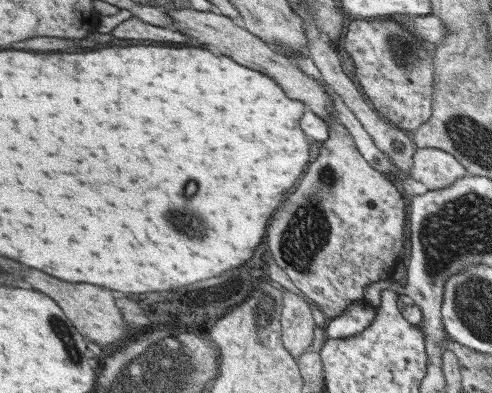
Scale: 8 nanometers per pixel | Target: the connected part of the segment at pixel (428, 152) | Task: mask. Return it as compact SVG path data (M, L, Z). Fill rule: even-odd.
M416 148L407 172L428 190L444 189L467 174L465 166L454 155L436 148Z

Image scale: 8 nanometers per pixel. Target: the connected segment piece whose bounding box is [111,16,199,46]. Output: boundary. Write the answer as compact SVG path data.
M139 17L131 18L119 23L111 32L116 38L123 40L155 40L155 42L189 42L199 46L198 40L170 27L160 27L149 24Z

